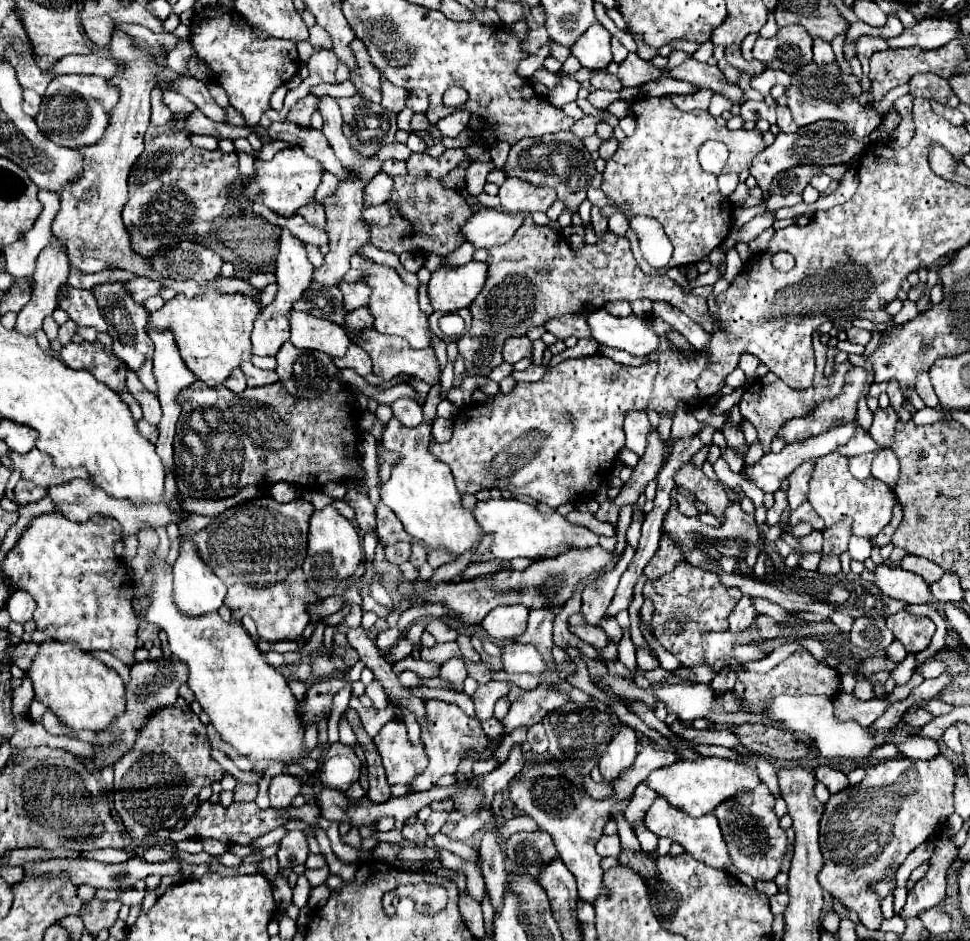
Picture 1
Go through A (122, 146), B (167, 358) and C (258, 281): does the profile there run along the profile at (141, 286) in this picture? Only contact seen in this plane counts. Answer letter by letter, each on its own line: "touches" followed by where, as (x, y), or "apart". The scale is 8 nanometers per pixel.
A: touches (152, 280)
B: apart
C: apart

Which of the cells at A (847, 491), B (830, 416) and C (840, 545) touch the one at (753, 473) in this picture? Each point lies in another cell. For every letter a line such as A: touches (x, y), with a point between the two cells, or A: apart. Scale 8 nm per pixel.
A: touches (825, 454)
B: touches (822, 432)
C: apart

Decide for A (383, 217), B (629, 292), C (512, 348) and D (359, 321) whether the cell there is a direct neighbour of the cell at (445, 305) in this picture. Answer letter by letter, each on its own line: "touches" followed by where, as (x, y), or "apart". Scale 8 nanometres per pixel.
A: apart
B: touches (483, 284)
C: apart
D: apart

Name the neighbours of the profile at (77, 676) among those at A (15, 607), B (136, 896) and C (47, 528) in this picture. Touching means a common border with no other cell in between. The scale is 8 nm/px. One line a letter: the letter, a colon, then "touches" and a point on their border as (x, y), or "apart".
A: apart
B: apart
C: touches (72, 644)

